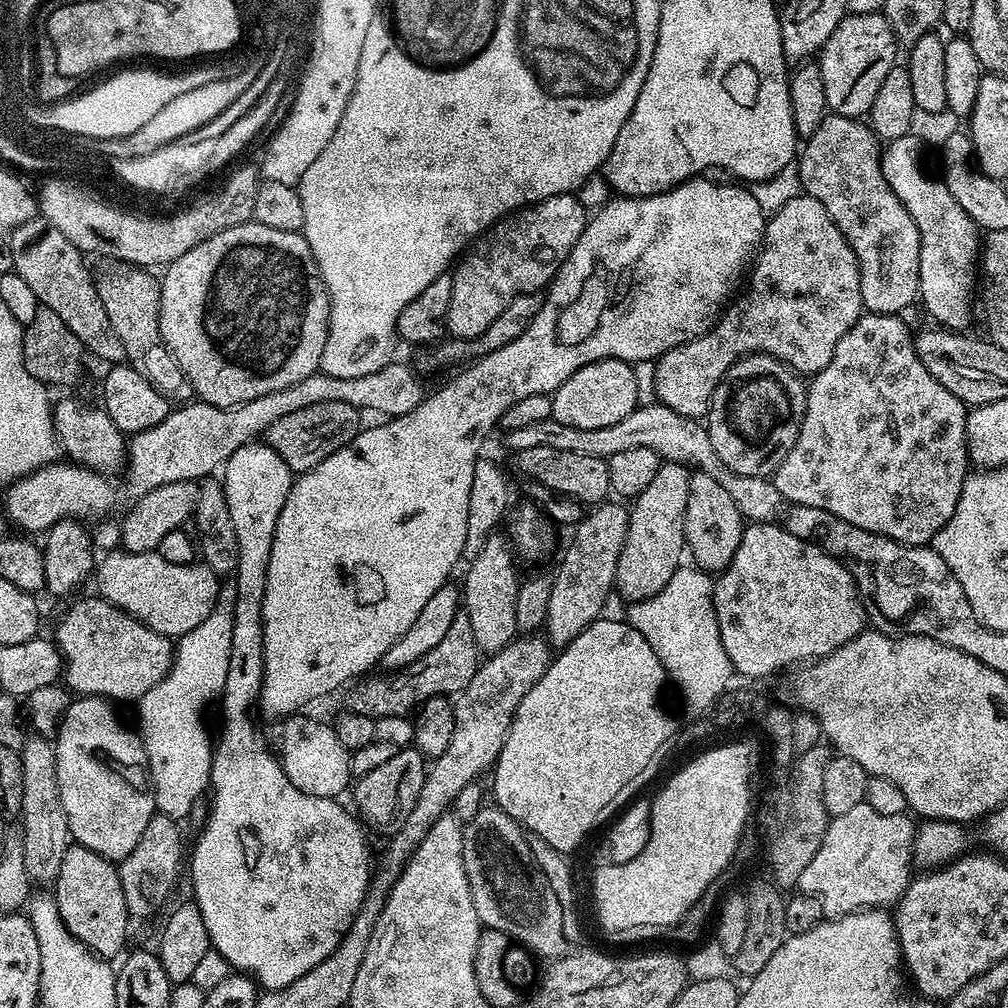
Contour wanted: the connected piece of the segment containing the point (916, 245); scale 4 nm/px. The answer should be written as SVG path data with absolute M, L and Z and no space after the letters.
M835 114L825 116L823 122L818 126L818 130L814 130L814 134L803 141L802 151L798 156L799 164L800 184L804 187L801 189L807 195L813 196L818 202L822 202L826 214L830 214L830 218L838 226L838 230L846 238L846 242L851 246L854 255L856 255L856 260L860 263L860 293L862 294L864 308L868 312L900 314L903 313L903 308L910 307L914 302L917 303L920 294L920 235L918 234L918 226L914 222L914 218L910 218L910 214L906 210L904 203L898 198L898 194L894 194L894 190L890 190L890 186L886 182L882 163L882 144L871 127L860 118L837 116Z

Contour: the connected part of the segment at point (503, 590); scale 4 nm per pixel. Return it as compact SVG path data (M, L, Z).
M492 534L481 548L481 552L467 565L462 587L462 611L470 618L470 630L474 630L474 642L481 653L500 652L517 639L514 622L514 602L518 602L518 590L522 583L516 577L512 566L513 555L507 543L504 544Z

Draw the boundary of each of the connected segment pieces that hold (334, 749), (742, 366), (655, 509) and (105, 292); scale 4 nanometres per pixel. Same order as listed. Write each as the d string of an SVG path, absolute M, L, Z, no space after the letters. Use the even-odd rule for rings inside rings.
M296 714L283 721L284 741L278 751L280 765L284 767L286 778L290 778L298 790L318 798L339 797L339 792L347 786L348 780L350 784L353 779L350 753L342 746L342 742L338 742L338 734L334 734L331 723L323 724L312 716L304 715L308 714Z
M749 354L736 361L731 368L728 369L727 376L720 381L716 388L716 392L712 395L712 405L708 408L706 417L706 427L709 432L711 445L714 446L715 453L718 454L722 462L734 470L734 474L746 474L747 476L763 476L765 478L771 477L775 473L776 468L786 458L786 454L790 454L790 450L794 446L794 442L800 433L800 424L804 421L804 410L808 406L808 394L806 391L806 384L797 373L793 372L787 364L780 363L772 356L765 356L763 354Z
M669 462L661 463L658 474L654 474L650 486L646 486L646 490L642 490L642 494L635 497L633 504L636 505L631 505L628 513L628 529L626 530L622 552L618 558L614 585L615 591L617 593L621 592L628 599L628 602L639 602L658 594L658 590L662 590L662 586L666 586L666 582L670 582L674 570L678 570L682 566L683 560L680 559L685 559L686 556L684 515L686 514L686 502L688 501L689 475L689 469L685 465Z
M123 262L109 263L109 268L104 268L100 273L95 273L94 283L98 294L101 296L102 305L106 308L109 324L114 334L122 340L125 346L125 354L127 363L131 367L140 369L142 378L146 378L146 382L150 382L150 386L157 388L160 393L169 398L175 396L189 395L190 385L188 379L185 378L183 370L177 368L175 360L168 358L164 360L152 360L152 355L156 351L161 351L162 341L160 338L160 286L151 271L136 267L135 264L126 264Z

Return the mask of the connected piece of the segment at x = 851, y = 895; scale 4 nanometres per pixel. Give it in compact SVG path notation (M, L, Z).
M867 802L846 810L846 814L832 816L821 845L802 870L799 891L805 896L813 896L828 918L839 918L850 912L867 910L873 906L886 906L884 904L890 900L897 901L910 882L910 875L908 876L910 856L909 853L908 856L904 853L902 845L892 844L892 824L894 824L893 817L879 816Z

